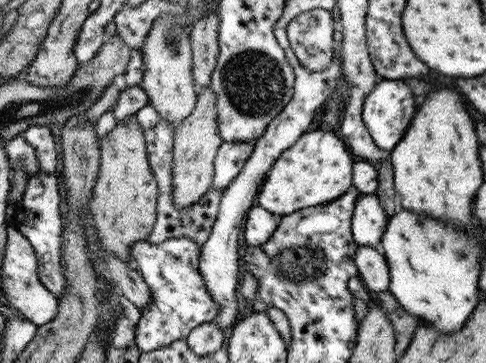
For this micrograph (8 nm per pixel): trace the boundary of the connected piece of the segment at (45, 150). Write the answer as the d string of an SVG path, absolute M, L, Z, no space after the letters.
M33 125L25 129L22 135L29 140L36 150L40 162L40 172L55 174L57 162L57 146L53 132L47 125Z

